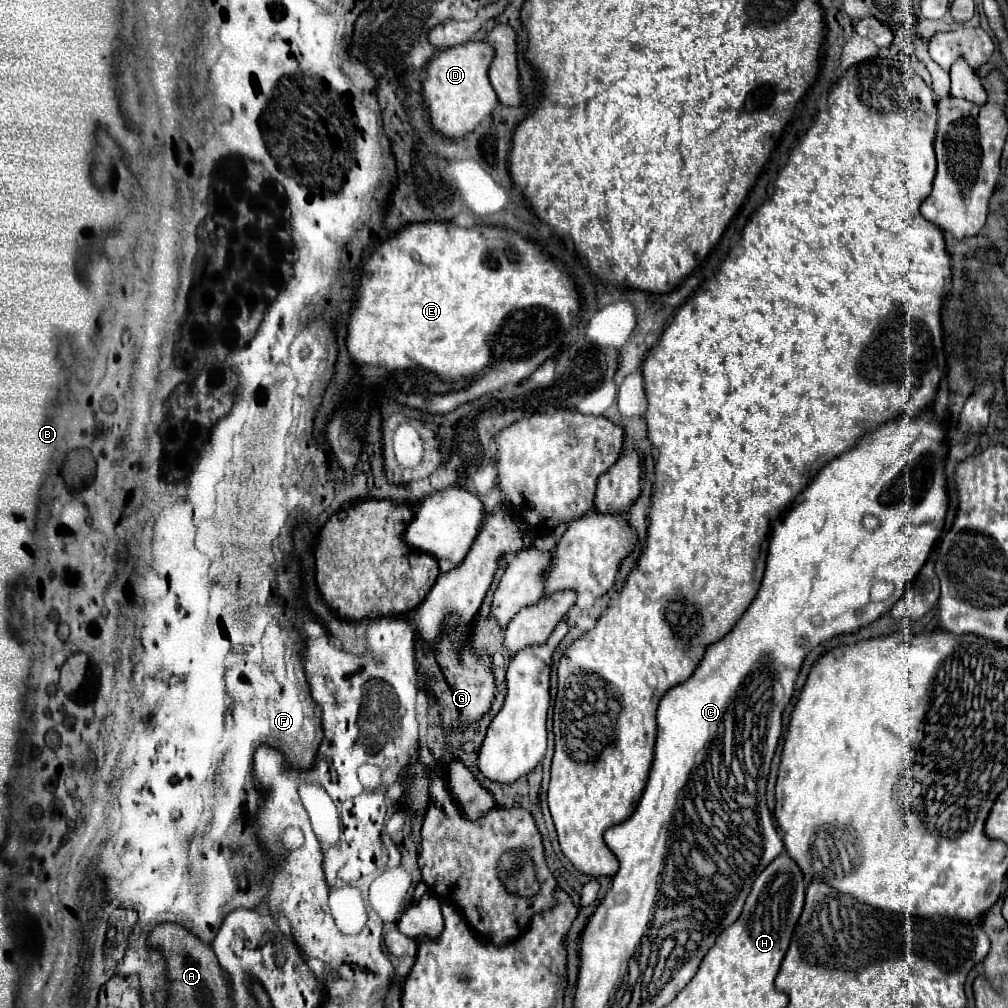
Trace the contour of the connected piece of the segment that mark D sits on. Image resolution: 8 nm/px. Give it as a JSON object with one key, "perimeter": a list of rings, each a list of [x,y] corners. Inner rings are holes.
{"perimeter":[[[467,41],[459,47],[439,51],[427,65],[423,79],[423,97],[429,105],[433,127],[447,139],[471,133],[485,117],[493,113],[499,99],[489,83],[489,65],[493,61],[493,45],[487,41]]]}

